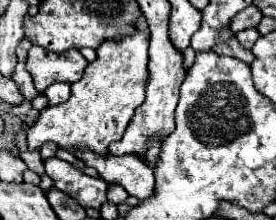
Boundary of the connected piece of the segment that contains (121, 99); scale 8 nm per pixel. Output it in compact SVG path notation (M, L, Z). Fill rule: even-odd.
M136 30L120 42L102 42L96 54L98 58L86 66L84 76L72 84L70 100L44 108L38 120L28 128L28 150L38 150L52 142L70 154L78 148L88 148L94 154L108 156L108 146L122 138L134 110L144 102L144 86L148 80L148 36Z

